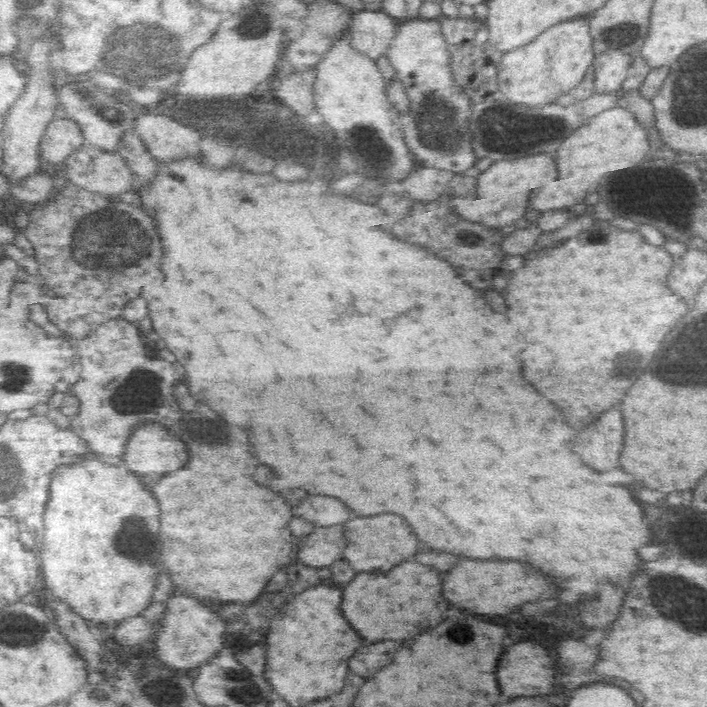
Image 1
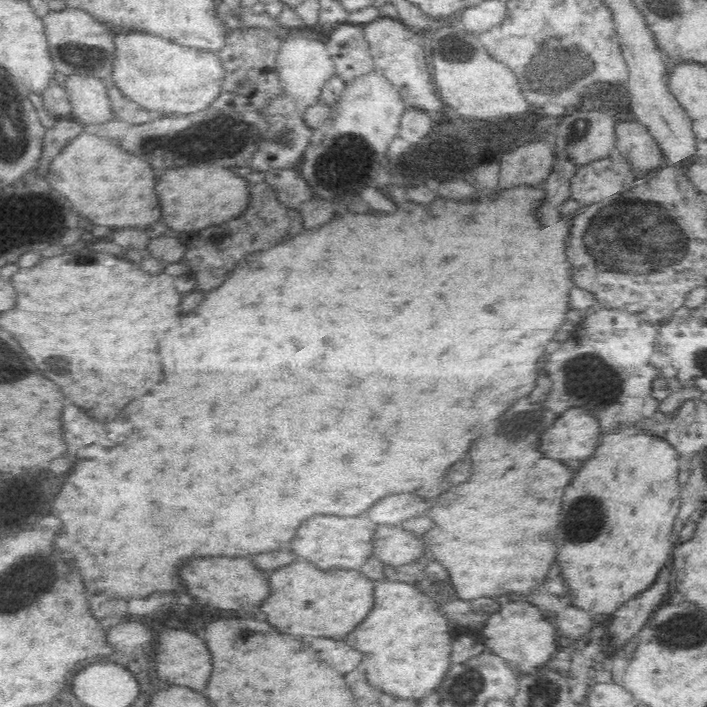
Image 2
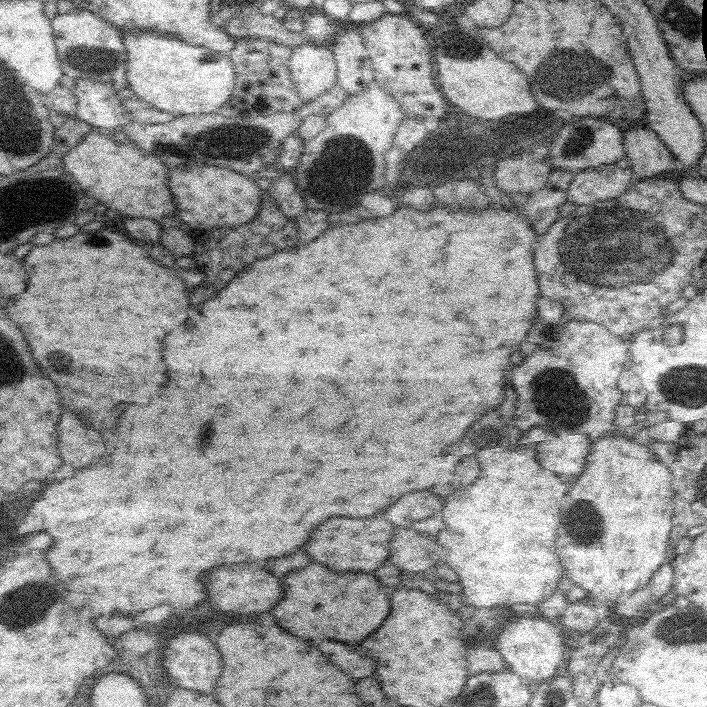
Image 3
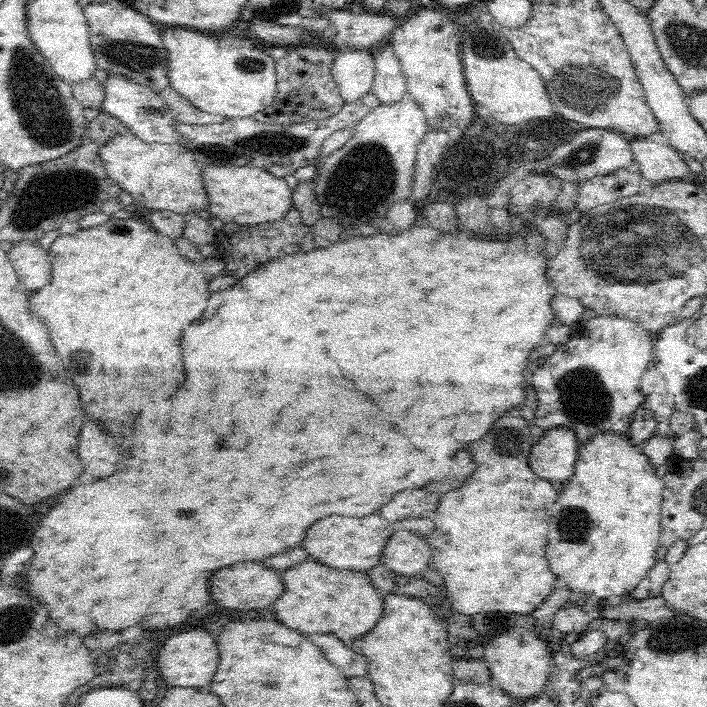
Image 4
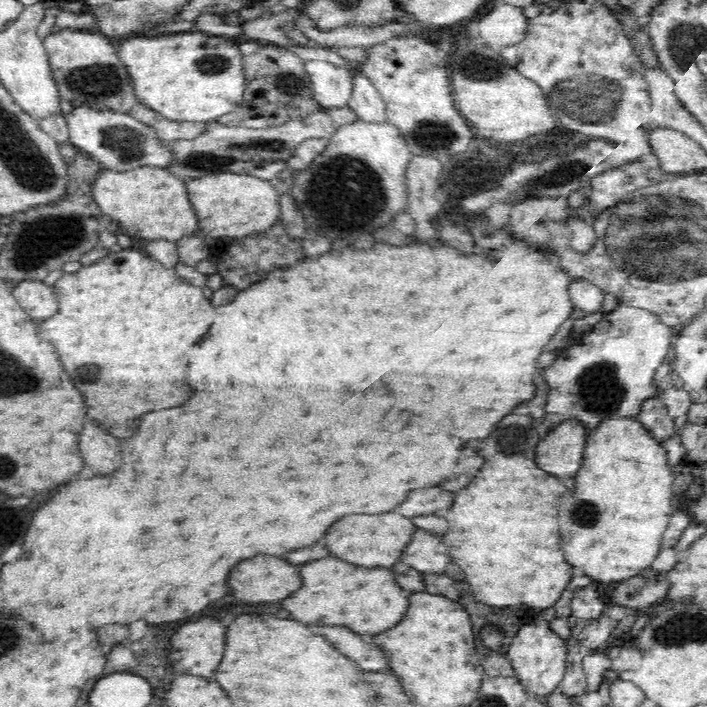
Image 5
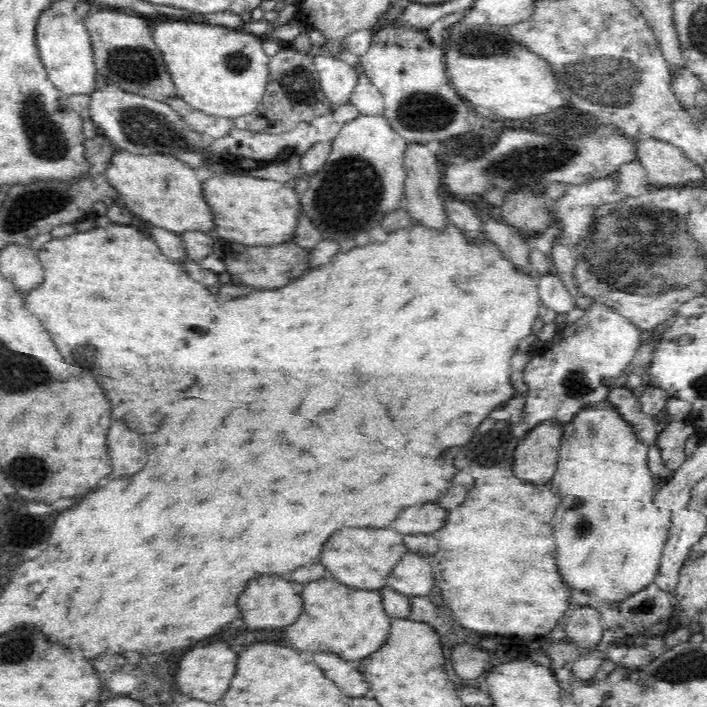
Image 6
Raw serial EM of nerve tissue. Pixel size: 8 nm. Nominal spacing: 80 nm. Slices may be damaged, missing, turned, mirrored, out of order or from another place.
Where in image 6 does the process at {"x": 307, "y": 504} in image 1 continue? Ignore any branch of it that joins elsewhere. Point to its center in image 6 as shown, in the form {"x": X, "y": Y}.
{"x": 427, "y": 519}

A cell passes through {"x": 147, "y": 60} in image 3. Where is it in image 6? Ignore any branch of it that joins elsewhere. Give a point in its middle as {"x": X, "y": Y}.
{"x": 223, "y": 72}

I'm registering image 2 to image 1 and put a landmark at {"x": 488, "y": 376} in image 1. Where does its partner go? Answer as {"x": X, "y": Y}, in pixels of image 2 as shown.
{"x": 188, "y": 377}

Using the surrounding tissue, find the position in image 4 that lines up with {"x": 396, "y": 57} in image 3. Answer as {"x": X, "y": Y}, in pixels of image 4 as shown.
{"x": 422, "y": 52}

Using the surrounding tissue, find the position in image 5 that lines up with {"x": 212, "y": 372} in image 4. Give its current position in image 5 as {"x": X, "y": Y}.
{"x": 215, "y": 384}

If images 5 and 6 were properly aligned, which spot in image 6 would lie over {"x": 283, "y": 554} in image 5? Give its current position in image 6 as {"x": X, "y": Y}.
{"x": 276, "y": 570}

